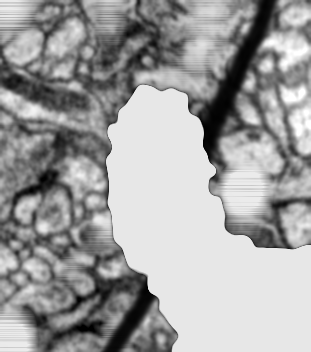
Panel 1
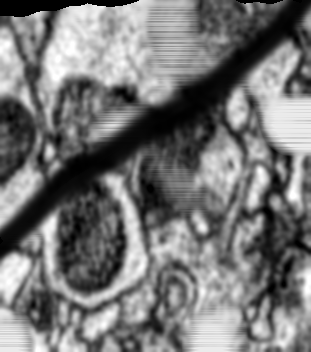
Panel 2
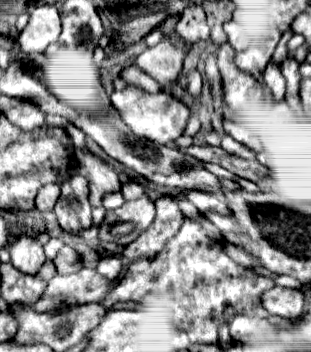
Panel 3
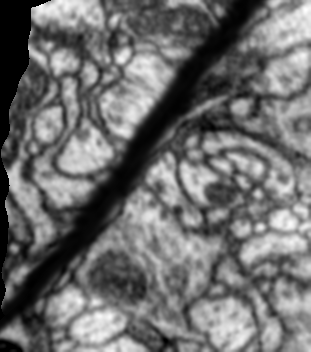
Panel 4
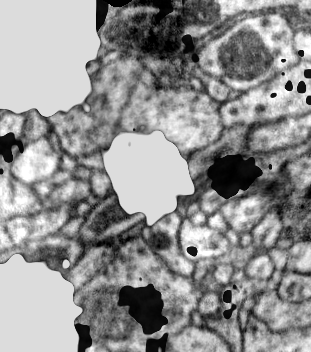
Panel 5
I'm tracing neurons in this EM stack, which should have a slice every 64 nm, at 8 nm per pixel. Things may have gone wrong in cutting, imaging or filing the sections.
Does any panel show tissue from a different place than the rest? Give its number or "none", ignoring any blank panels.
2

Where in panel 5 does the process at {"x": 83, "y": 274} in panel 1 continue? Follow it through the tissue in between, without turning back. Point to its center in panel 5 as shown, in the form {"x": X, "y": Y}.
{"x": 222, "y": 274}

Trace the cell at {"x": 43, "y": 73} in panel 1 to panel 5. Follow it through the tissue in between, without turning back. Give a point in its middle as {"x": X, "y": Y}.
{"x": 255, "y": 47}

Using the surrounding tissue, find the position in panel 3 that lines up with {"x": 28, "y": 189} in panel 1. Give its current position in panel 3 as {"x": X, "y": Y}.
{"x": 45, "y": 183}

